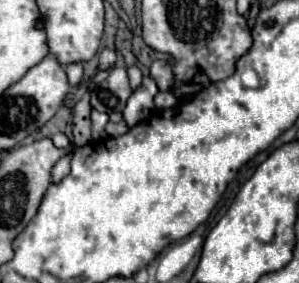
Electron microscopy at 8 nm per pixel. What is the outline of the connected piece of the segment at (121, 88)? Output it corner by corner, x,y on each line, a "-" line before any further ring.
113,68
111,76
109,76
109,82
105,80
101,88
109,90
109,92
113,92
113,94
117,96
117,106
115,106
115,110
121,112
121,110
125,108
127,98
131,96
131,88
129,88
129,80
127,80
127,70
123,70
123,68

